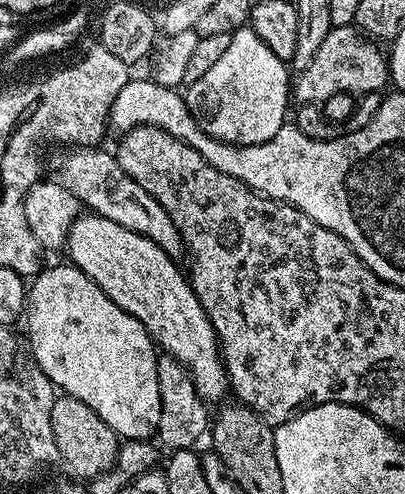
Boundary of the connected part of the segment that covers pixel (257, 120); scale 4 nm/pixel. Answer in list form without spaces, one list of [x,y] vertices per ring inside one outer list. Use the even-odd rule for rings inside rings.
[[[244,26],[231,33],[231,41],[221,59],[186,89],[187,107],[201,130],[214,140],[240,146],[269,142],[277,130],[285,127],[287,96],[289,100],[287,72],[288,65],[261,42],[250,26]]]

